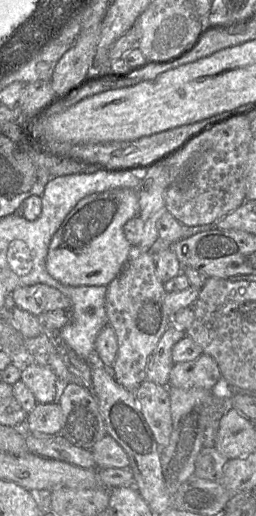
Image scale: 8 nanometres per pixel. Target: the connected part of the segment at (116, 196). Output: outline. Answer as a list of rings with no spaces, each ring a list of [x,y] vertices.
[[[112,188],[82,198],[67,214],[53,235],[46,258],[46,269],[57,281],[69,286],[107,286],[131,257],[132,245],[124,235],[125,223],[139,215],[138,190]]]

